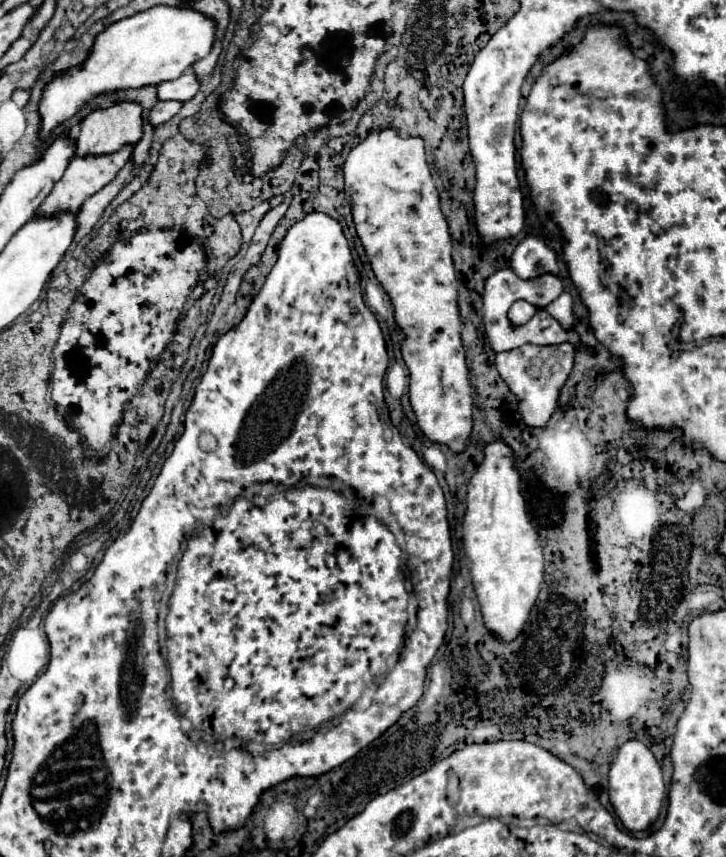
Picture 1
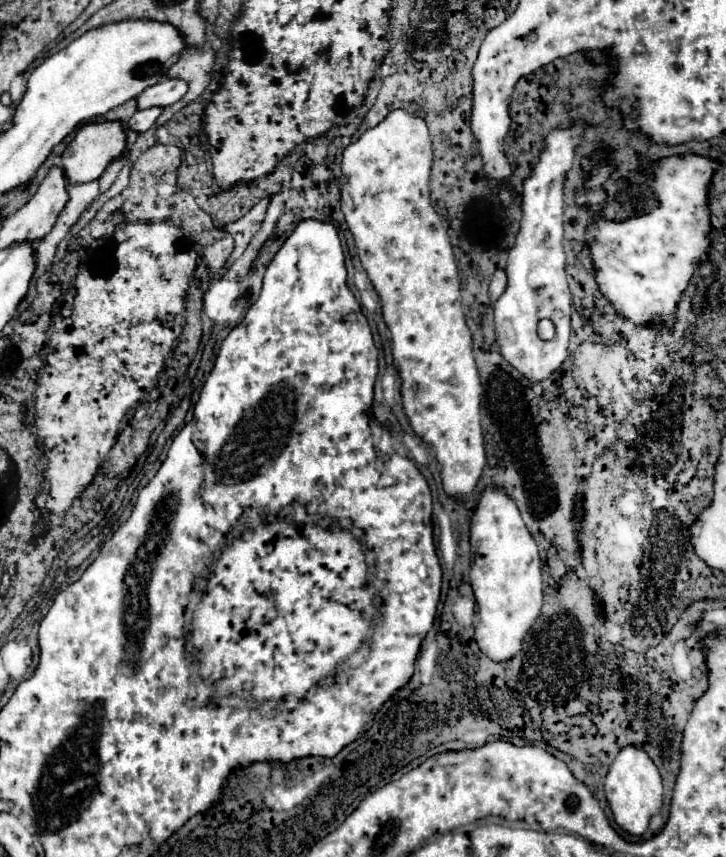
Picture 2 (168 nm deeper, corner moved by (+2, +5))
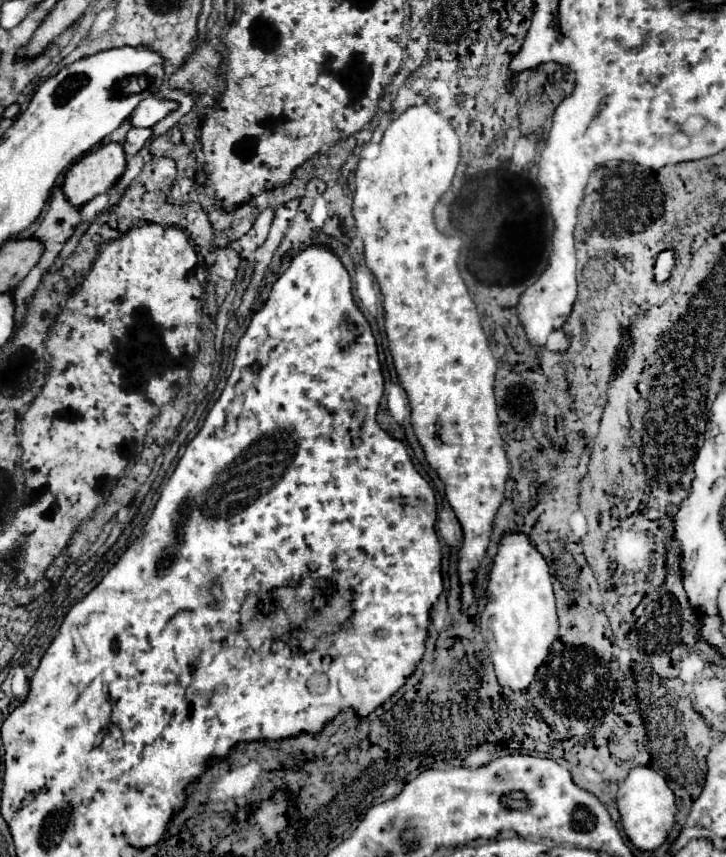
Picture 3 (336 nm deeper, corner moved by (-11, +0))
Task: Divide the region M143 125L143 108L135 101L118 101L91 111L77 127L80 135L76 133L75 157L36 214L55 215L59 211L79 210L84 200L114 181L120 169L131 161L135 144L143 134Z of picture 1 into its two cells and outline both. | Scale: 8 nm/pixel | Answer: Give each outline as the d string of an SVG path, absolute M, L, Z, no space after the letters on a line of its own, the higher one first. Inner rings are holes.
M118 101L109 107L98 107L91 111L77 127L77 130L80 129L80 135L76 133L75 156L105 155L115 153L124 145L136 144L142 137L143 125L143 108L140 103Z
M128 144L115 151L115 153L85 155L85 157L75 156L70 160L60 181L53 185L48 197L44 199L40 208L36 210L36 214L55 215L59 211L79 210L84 200L87 200L88 197L103 189L105 185L114 181L120 169L131 161L134 147L135 144Z

